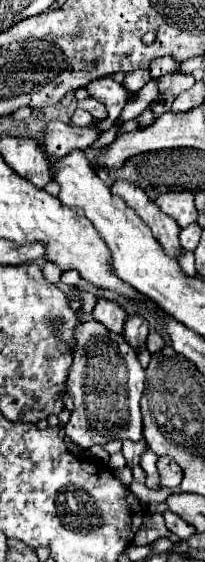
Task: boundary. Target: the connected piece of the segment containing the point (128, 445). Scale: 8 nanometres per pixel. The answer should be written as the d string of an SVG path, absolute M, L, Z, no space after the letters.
M124 440L124 446L122 446L122 454L128 462L128 466L136 466L140 464L140 458L142 454L148 450L148 444L144 440L140 442L132 442L132 440Z

